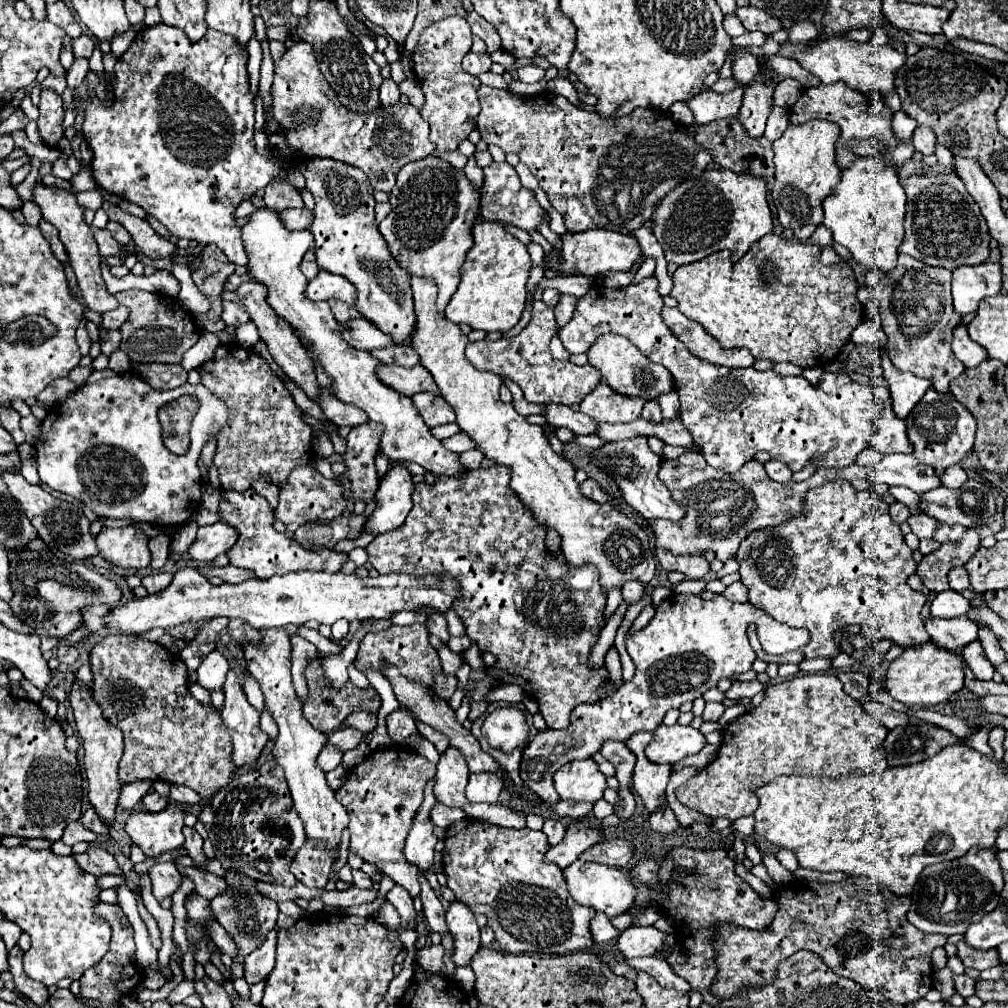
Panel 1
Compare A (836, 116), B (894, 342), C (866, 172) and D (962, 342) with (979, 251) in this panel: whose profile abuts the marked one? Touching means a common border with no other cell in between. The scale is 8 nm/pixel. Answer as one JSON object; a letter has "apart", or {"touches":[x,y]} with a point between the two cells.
{"A":{"touches":[903,161]},"B":{"touches":[924,262]},"C":{"touches":[905,208]},"D":"apart"}

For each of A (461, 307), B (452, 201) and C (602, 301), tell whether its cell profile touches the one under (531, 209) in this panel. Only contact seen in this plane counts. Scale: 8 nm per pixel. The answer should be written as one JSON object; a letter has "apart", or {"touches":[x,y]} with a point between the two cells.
{"A":{"touches":[490,221]},"B":{"touches":[479,203]},"C":"apart"}

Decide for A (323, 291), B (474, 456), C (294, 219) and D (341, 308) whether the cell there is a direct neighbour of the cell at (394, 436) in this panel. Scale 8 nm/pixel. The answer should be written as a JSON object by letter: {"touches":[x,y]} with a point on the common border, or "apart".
{"A":{"touches":[310,298]},"B":{"touches":[461,462]},"C":{"touches":[287,228]},"D":{"touches":[333,315]}}

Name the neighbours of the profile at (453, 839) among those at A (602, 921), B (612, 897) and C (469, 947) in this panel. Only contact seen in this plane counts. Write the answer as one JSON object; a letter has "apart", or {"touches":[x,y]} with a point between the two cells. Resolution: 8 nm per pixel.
{"A":{"touches":[588,930]},"B":{"touches":[571,895]},"C":{"touches":[465,906]}}

